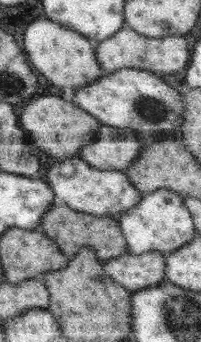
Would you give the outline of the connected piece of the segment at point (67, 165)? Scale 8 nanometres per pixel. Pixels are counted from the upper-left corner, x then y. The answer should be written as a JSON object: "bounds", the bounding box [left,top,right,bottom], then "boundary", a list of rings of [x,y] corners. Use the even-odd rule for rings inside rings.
{"bounds":[47,157,141,219],"boundary":[[[79,157],[60,158],[47,173],[47,183],[58,202],[89,216],[119,219],[121,213],[135,207],[141,193],[128,181],[126,173],[118,170],[97,170]]]}

